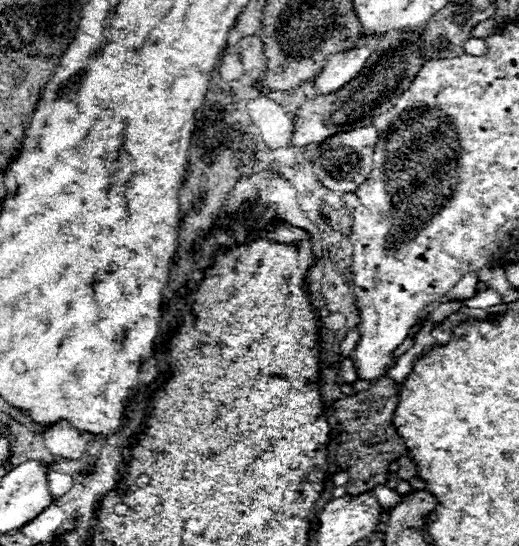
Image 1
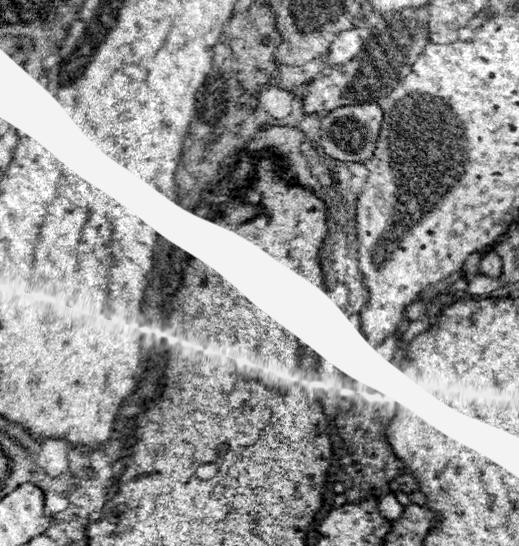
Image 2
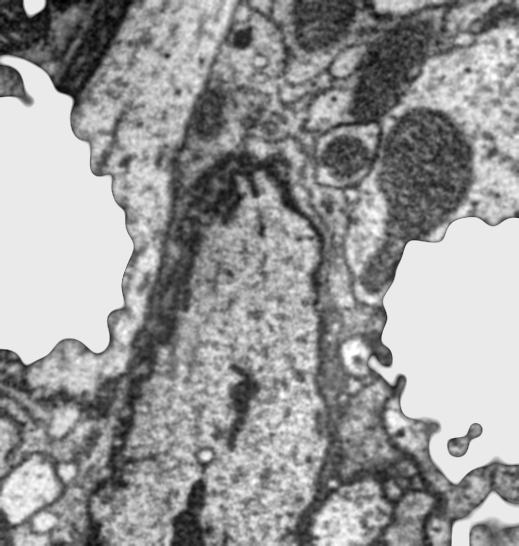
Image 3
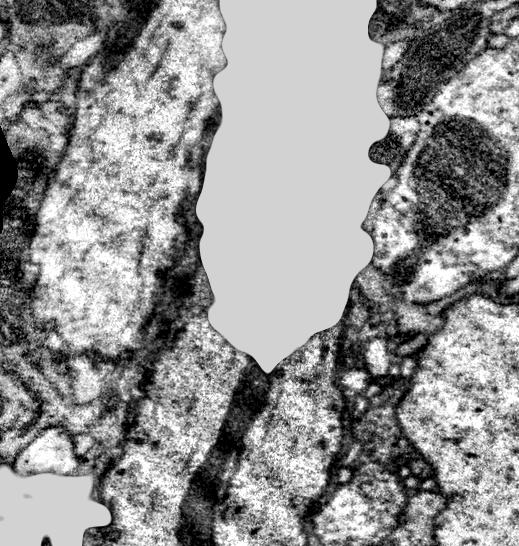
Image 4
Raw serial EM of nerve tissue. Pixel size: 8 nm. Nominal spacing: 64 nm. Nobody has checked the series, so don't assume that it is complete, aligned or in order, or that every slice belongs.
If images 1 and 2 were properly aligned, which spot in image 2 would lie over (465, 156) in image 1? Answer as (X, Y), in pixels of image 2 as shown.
(466, 140)

